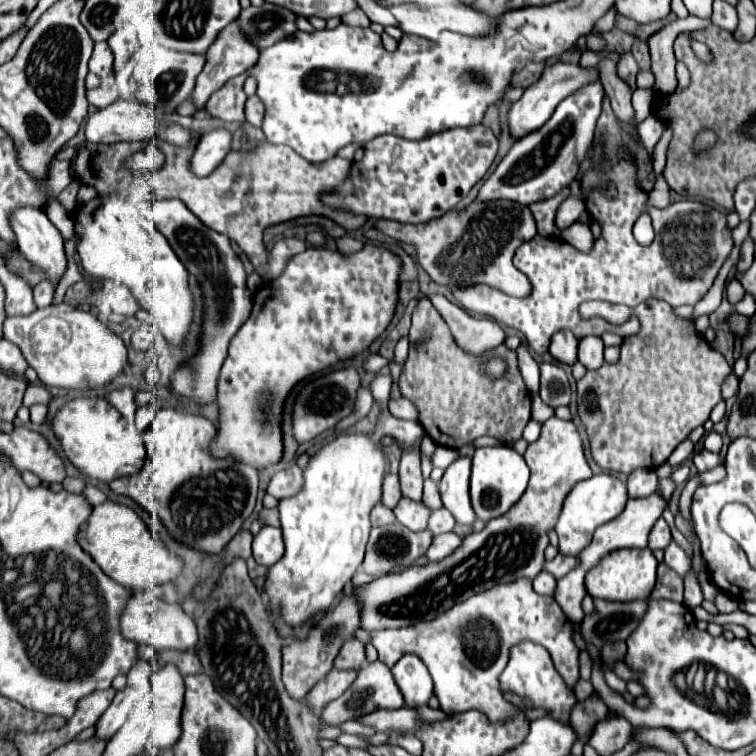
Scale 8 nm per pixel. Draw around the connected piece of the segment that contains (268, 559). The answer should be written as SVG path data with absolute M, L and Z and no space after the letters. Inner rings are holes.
M264 526L260 530L260 534L254 536L252 550L254 550L254 560L258 564L270 568L272 564L276 564L284 556L282 530L280 528L272 528L272 526Z

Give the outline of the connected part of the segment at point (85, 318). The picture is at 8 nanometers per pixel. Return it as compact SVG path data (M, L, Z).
M66 302L60 306L50 304L46 308L38 308L26 316L8 316L4 338L20 348L44 386L66 390L104 386L124 370L128 360L128 350L114 332L110 332L90 312L82 312Z

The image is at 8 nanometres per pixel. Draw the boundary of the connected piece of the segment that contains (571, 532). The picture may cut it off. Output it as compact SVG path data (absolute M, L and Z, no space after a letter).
M598 474L598 476L592 476L584 482L578 482L572 488L572 492L566 496L558 524L556 524L556 534L560 538L560 554L578 556L590 544L594 530L598 526L614 520L624 510L626 500L628 500L626 484L614 476Z

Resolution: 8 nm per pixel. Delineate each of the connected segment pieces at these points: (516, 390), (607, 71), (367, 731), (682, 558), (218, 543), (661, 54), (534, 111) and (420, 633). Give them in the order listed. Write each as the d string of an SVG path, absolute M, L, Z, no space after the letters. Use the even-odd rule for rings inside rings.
M428 296L420 298L420 302L418 302L416 308L414 308L414 314L412 314L412 328L410 328L410 336L408 336L408 338L410 338L410 354L408 354L406 366L404 366L402 374L400 374L398 386L400 386L402 396L406 396L408 400L414 402L414 406L418 408L418 422L422 424L424 432L426 432L438 446L448 446L448 448L456 448L456 450L458 450L458 448L470 444L472 440L476 440L476 438L480 438L480 436L494 436L494 438L502 440L504 444L510 444L510 442L514 442L514 440L518 440L518 438L522 436L522 430L524 430L524 426L526 426L528 420L530 420L530 392L528 392L528 388L526 388L526 384L524 384L524 380L522 380L522 376L520 376L518 364L516 364L516 368L508 368L502 378L488 378L488 376L480 370L480 358L476 358L476 356L472 356L472 354L464 352L464 350L454 342L448 324L442 320L442 316L440 316L440 312L434 308L434 304L430 304L430 298L428 298Z
M604 58L600 64L600 82L606 90L606 96L610 98L612 102L612 110L616 114L616 118L620 118L620 122L624 124L630 124L632 116L634 116L634 110L632 110L632 104L630 104L630 96L632 96L632 90L626 82L622 82L616 74L616 62Z
M350 720L350 722L342 724L340 728L342 728L344 732L348 732L348 734L362 734L362 736L374 736L374 734L376 734L374 728L366 728L366 724L358 724L356 720Z
M670 542L670 546L664 550L664 562L672 568L672 570L676 570L680 576L684 576L686 572L688 572L688 568L690 568L690 560L686 558L686 554L684 554L684 550L676 544L676 542Z
M162 408L158 410L154 422L144 434L144 444L146 444L144 468L130 478L118 478L110 482L112 492L132 498L152 518L160 518L160 522L176 542L210 556L220 554L224 546L234 538L234 534L242 528L244 520L252 514L256 506L256 494L258 494L258 472L254 468L238 464L234 460L218 460L210 456L208 444L214 436L216 436L216 426L208 418L184 414L174 408Z
M688 16L684 20L674 20L666 24L660 32L650 36L651 70L655 76L654 92L658 96L668 96L678 86L676 77L676 58L672 52L672 44L682 32L696 32L710 26L710 20L702 20L696 16Z
M558 62L554 66L544 68L542 76L538 82L534 82L530 88L526 88L526 92L522 94L522 98L518 102L512 104L510 114L508 114L508 126L512 136L522 138L530 132L534 132L536 128L540 128L556 110L556 106L570 94L574 94L578 88L590 84L590 80L598 80L598 68L582 68L580 64L568 64L568 62Z
M514 580L508 584L498 584L486 592L480 592L472 596L470 600L464 600L462 604L456 604L450 608L450 612L444 612L438 616L438 620L430 620L426 624L412 624L410 628L394 628L394 630L376 630L372 632L372 644L378 650L378 660L388 664L396 664L404 654L416 654L426 664L432 680L434 680L434 694L440 702L440 710L444 714L458 714L466 710L480 710L488 714L492 722L504 720L514 712L510 704L502 698L502 688L498 688L498 678L502 670L506 668L510 648L520 642L534 642L544 646L554 662L554 668L564 678L566 686L572 690L578 682L578 648L572 642L572 622L562 612L558 602L552 596L540 596L532 588L532 580Z

